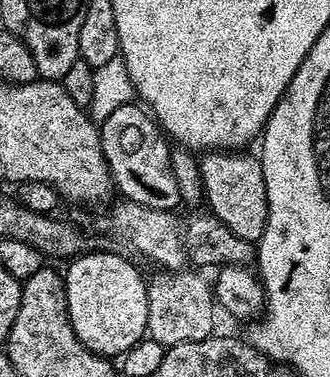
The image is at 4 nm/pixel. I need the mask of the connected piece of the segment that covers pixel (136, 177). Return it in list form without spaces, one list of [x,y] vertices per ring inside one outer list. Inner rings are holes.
[[[131,104],[116,108],[116,112],[108,116],[108,120],[100,123],[100,133],[102,151],[113,185],[117,193],[118,190],[122,193],[119,195],[125,201],[144,204],[157,210],[174,212],[179,209],[181,196],[170,163],[171,143],[157,121],[141,105]]]

